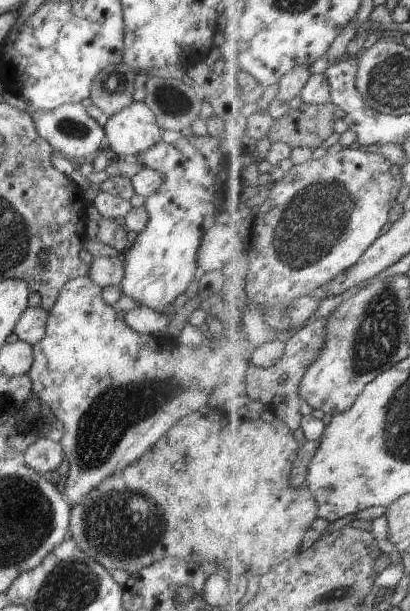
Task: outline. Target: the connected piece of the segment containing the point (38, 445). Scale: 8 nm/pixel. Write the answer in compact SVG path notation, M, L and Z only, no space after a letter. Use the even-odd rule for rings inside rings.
M48 438L36 439L20 455L22 462L33 471L43 474L57 469L63 459L61 446Z

